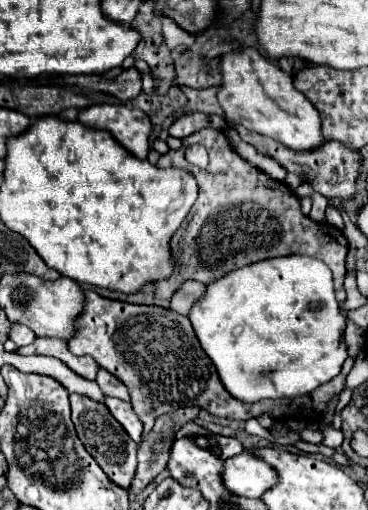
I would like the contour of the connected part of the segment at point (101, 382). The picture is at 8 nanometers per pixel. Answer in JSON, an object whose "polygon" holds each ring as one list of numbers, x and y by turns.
{"polygon":[[98,368,96,382,98,382,98,386,102,388,102,392,104,392,106,396,116,396,116,398,128,400,128,390,126,390,126,386,124,386,116,376,112,376,110,372,106,372,104,368]]}

